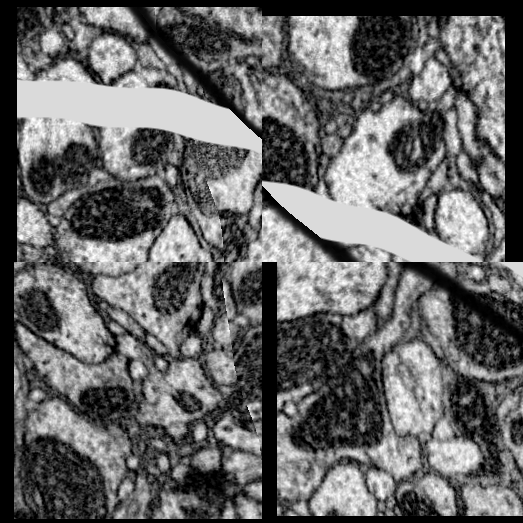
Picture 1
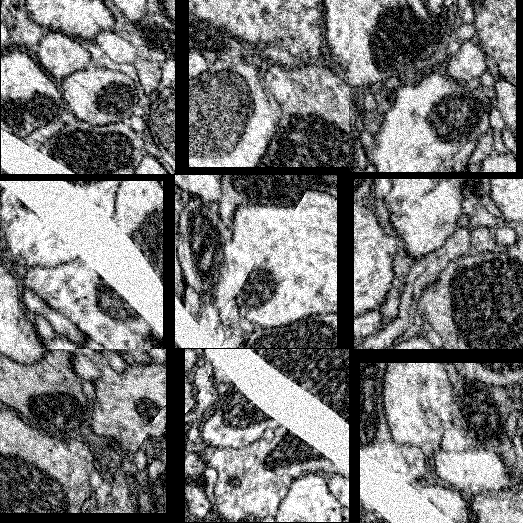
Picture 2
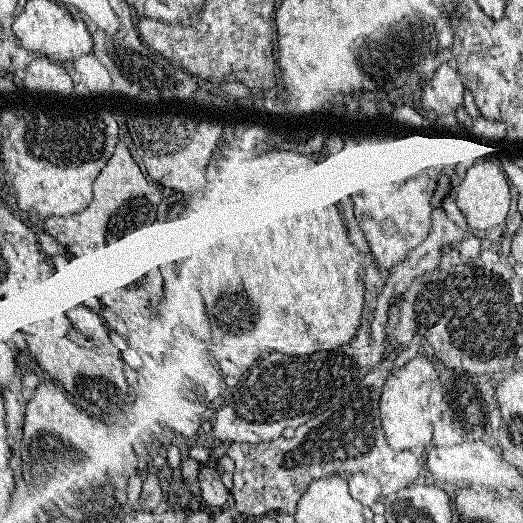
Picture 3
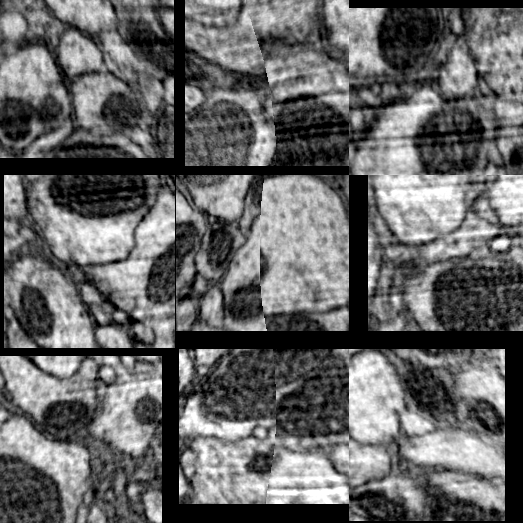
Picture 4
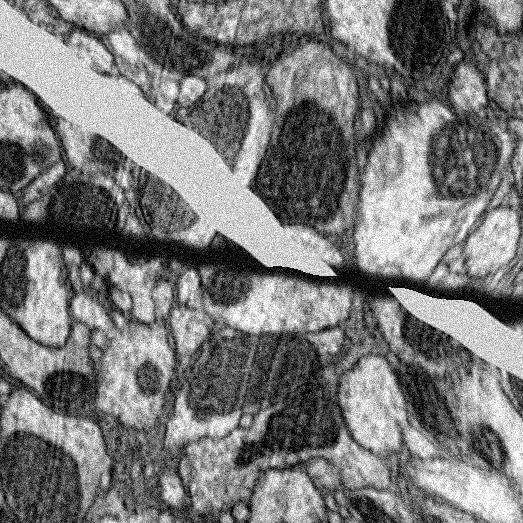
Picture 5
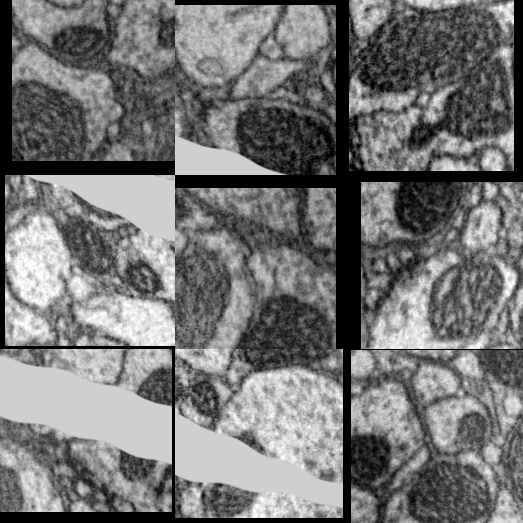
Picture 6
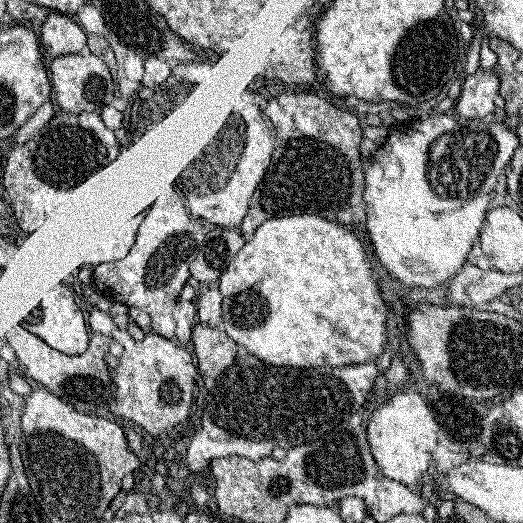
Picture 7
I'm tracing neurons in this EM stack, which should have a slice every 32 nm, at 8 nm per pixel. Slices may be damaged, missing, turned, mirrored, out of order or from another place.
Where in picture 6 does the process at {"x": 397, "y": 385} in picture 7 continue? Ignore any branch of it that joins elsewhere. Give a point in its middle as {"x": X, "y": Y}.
{"x": 28, "y": 192}

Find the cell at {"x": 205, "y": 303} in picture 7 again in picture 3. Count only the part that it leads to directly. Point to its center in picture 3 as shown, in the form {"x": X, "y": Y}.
{"x": 192, "y": 314}

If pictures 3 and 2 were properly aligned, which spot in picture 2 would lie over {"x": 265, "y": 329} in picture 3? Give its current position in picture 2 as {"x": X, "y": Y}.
{"x": 283, "y": 294}

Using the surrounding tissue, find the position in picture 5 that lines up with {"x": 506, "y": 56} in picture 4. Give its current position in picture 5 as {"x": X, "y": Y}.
{"x": 514, "y": 77}

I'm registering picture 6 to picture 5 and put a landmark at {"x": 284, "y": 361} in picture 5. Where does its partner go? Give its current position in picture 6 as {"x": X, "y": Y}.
{"x": 462, "y": 34}

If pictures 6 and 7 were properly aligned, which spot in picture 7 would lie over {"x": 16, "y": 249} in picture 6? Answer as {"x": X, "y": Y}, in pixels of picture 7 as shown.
{"x": 382, "y": 428}

